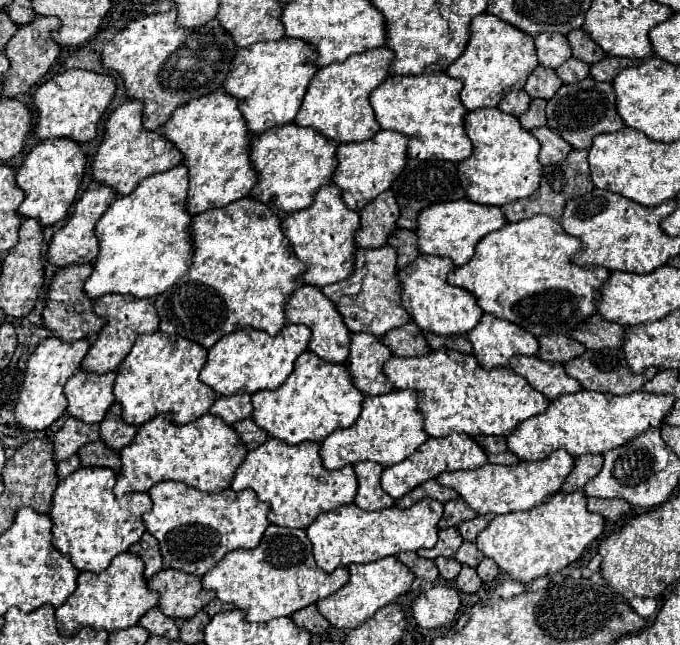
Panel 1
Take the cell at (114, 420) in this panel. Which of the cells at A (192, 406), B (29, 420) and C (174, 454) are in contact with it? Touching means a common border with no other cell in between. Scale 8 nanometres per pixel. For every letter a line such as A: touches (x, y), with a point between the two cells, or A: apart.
A: touches (122, 418)
B: apart
C: touches (130, 442)

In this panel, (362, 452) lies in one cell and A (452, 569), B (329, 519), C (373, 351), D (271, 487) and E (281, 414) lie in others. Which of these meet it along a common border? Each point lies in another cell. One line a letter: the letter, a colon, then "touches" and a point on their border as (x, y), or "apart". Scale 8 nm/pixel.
A: apart
B: apart
C: touches (379, 394)
D: touches (326, 468)
E: touches (345, 427)

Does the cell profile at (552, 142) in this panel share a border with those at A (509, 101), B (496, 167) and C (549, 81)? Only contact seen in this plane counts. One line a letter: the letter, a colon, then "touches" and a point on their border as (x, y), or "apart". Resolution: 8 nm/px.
A: apart
B: touches (539, 147)
C: apart

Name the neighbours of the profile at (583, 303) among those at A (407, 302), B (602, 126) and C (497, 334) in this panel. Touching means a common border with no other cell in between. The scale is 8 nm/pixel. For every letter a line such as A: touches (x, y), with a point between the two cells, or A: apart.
A: touches (465, 290)
B: apart
C: touches (512, 323)

